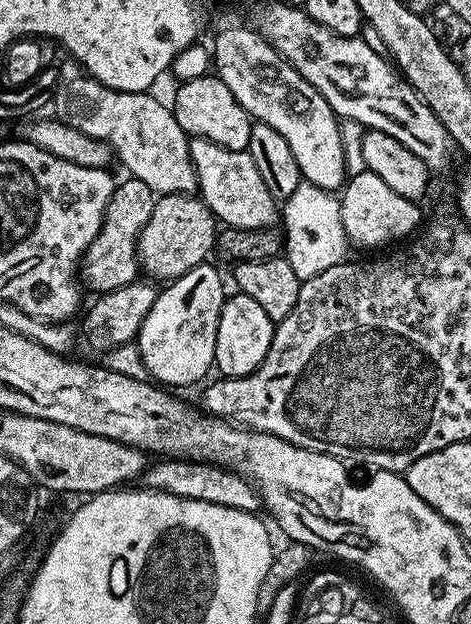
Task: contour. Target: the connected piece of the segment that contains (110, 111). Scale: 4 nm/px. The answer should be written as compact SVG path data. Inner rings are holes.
M79 75L75 81L75 98L71 101L69 124L77 131L98 141L106 141L112 154L128 170L130 176L141 179L156 195L189 193L198 190L193 159L189 155L191 142L172 113L172 106L162 105L150 92L122 93L105 87L97 79Z

